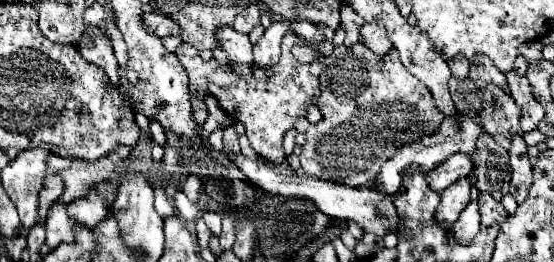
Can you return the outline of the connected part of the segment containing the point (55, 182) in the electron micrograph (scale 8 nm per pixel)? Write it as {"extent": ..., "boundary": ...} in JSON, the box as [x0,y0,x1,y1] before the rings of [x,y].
{"extent":[39,175,63,223],"boundary":[[[47,175],[45,177],[45,185],[43,185],[43,189],[39,191],[39,223],[43,223],[45,221],[45,215],[47,215],[47,211],[49,211],[49,207],[59,199],[59,195],[61,195],[61,191],[63,191],[63,181],[61,181],[61,177],[59,175]]]}

